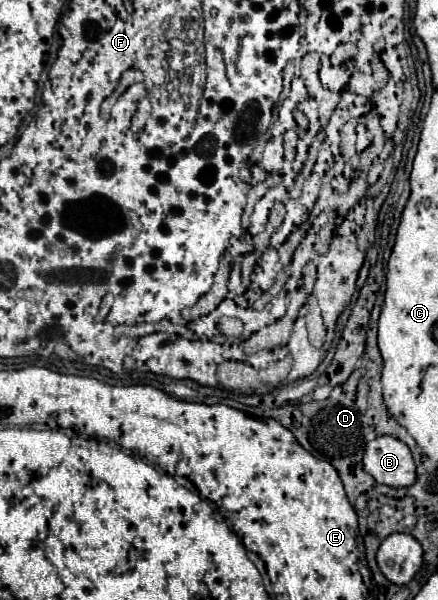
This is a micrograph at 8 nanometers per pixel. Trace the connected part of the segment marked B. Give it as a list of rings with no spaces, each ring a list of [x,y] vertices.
[[[382,435],[366,445],[364,471],[380,485],[410,487],[416,481],[416,467],[410,449],[396,437]]]

